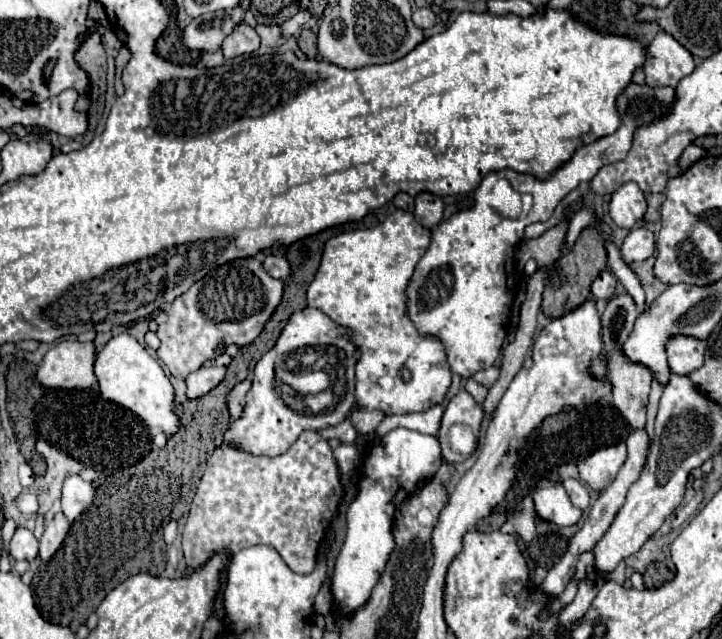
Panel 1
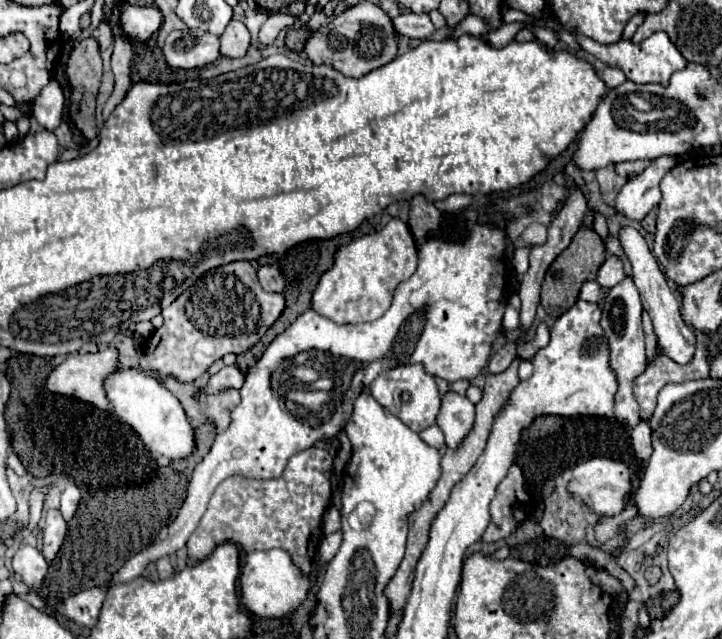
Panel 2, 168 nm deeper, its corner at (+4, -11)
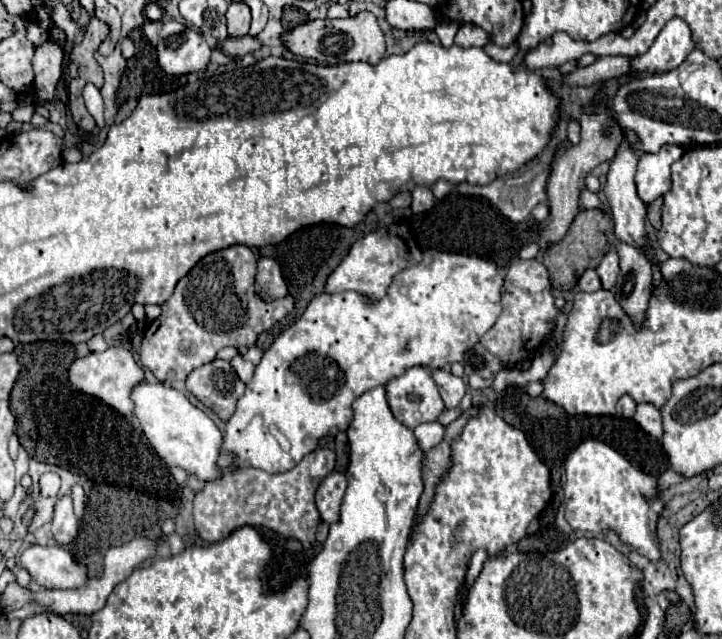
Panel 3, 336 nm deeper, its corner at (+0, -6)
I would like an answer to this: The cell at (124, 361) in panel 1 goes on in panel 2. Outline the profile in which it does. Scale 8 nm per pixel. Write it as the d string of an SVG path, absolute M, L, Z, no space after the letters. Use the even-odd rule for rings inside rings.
M116 368L106 380L104 390L114 414L130 424L142 438L146 448L170 460L186 458L194 450L194 428L188 424L184 408L178 398L164 388L152 374L140 368Z

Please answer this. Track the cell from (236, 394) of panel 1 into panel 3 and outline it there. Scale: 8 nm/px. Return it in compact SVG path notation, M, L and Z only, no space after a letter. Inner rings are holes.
M214 359L214 361L210 361L210 363L206 363L206 365L198 367L198 369L194 369L194 371L186 377L186 389L188 389L200 403L204 403L206 407L210 407L220 419L228 421L228 419L232 417L232 413L234 413L234 409L236 409L236 401L242 397L246 385L238 379L234 367L232 367L228 361L224 361L224 359Z

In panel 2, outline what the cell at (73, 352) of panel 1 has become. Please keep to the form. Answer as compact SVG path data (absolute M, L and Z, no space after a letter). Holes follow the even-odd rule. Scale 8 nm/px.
M106 348L106 350L100 350L96 354L70 354L62 364L58 364L48 380L46 380L46 388L54 394L62 394L62 396L72 396L72 398L78 398L82 402L88 402L88 404L94 404L98 408L108 408L108 400L106 400L106 394L104 394L104 376L108 376L108 372L114 372L116 368L116 358L118 358L118 352L114 348Z

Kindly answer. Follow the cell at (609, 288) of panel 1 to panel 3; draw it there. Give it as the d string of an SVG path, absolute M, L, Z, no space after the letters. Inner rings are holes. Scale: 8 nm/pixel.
M586 269L586 271L582 273L582 277L578 279L578 289L580 289L580 291L592 293L592 291L598 291L600 287L602 287L602 285L600 285L600 277L596 275L594 269Z

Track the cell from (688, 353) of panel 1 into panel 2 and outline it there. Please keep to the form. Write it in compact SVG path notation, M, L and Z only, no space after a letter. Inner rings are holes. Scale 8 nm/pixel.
M622 228L620 230L620 244L632 264L632 270L634 270L634 284L640 292L640 298L642 298L642 306L644 310L650 314L652 318L652 324L654 324L654 334L656 334L656 340L658 340L658 346L660 350L672 358L676 364L684 366L688 364L692 358L694 358L694 350L696 350L696 334L692 332L692 328L688 328L680 316L680 300L678 300L678 294L670 290L668 286L668 280L666 276L660 272L658 264L656 264L656 258L652 256L652 252L648 250L646 246L646 240L640 236L640 232L636 232L634 228Z

